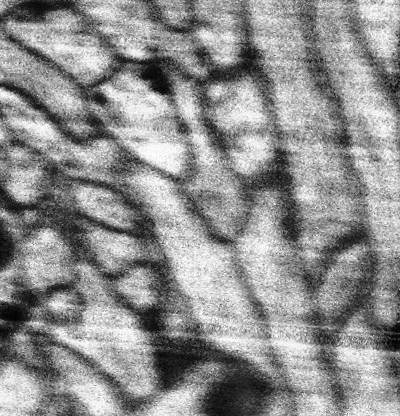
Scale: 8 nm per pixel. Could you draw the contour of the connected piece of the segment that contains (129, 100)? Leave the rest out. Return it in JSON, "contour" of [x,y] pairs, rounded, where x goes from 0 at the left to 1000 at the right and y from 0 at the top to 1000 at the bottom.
{"contour":[[[290,173],[285,183],[275,183],[273,190],[260,190],[255,197],[213,209],[213,231],[223,233],[225,240],[225,269],[235,269],[235,281],[245,286],[245,298],[253,298],[258,308],[265,313],[265,320],[285,332],[293,332],[305,349],[305,356],[313,356],[318,363],[325,363],[325,375],[335,377],[345,389],[360,394],[375,394],[380,404],[408,413],[413,423],[428,425],[430,430],[458,435],[473,421],[480,421],[488,401],[483,397],[485,377],[480,370],[465,370],[460,361],[480,361],[475,346],[468,341],[450,341],[450,337],[440,337],[440,332],[430,332],[430,322],[425,322],[425,313],[430,313],[430,274],[440,274],[440,260],[435,260],[435,248],[430,245],[430,236],[425,236],[425,226],[420,221],[405,221],[405,216],[395,216],[375,192],[365,192],[365,188],[355,188],[355,183],[345,183],[345,178],[335,178],[335,173]]]}

